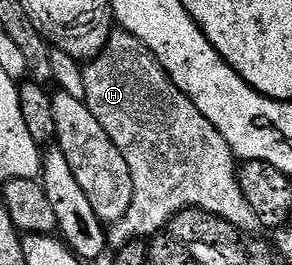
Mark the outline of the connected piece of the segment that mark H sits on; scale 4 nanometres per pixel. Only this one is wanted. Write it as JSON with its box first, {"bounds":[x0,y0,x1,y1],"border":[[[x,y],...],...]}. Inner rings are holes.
{"bounds":[82,28,259,246],"border":[[[118,28],[112,29],[101,53],[82,67],[85,82],[85,98],[89,112],[97,116],[97,124],[105,128],[109,140],[123,153],[129,164],[129,172],[133,176],[133,198],[127,214],[110,225],[107,243],[120,246],[130,242],[150,239],[164,230],[172,217],[182,210],[204,210],[213,216],[223,218],[238,230],[251,232],[259,226],[253,208],[249,208],[249,200],[245,200],[245,192],[239,187],[237,159],[229,148],[225,136],[197,112],[197,104],[189,100],[185,92],[173,84],[173,80],[161,68],[161,64],[129,32]]]}

